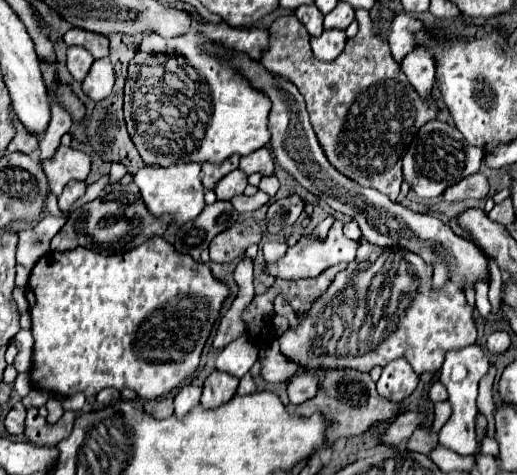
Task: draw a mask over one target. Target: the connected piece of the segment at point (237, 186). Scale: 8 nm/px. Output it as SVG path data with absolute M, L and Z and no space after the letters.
M236 169L236 171L232 171L230 175L226 175L222 181L218 181L218 185L214 187L214 191L216 191L218 199L228 201L228 199L232 199L234 195L242 195L244 189L246 189L246 185L248 185L246 175L244 175L240 169Z

